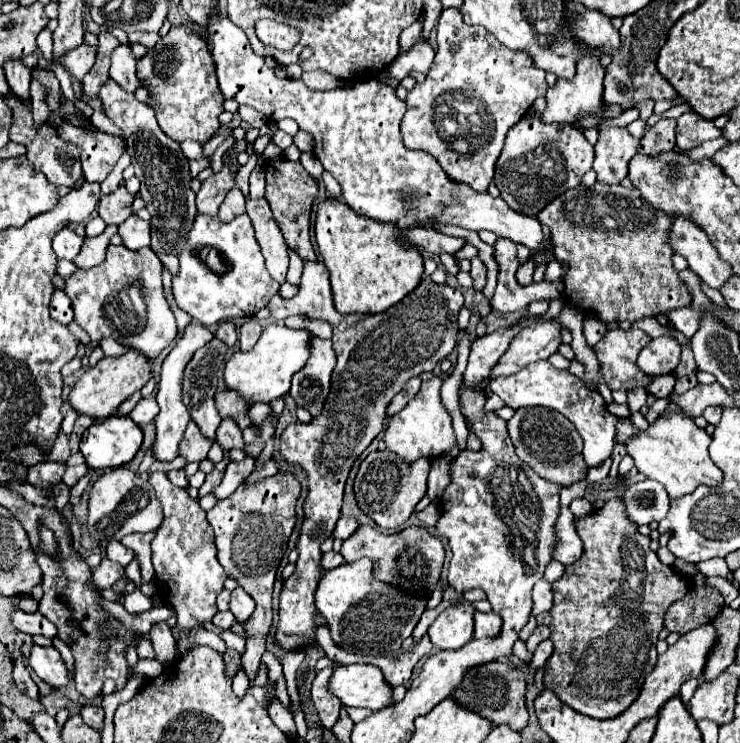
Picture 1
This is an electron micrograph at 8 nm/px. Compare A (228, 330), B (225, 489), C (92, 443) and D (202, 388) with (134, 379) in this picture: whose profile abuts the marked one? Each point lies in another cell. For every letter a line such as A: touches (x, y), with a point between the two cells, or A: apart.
A: apart
B: apart
C: touches (105, 418)
D: apart

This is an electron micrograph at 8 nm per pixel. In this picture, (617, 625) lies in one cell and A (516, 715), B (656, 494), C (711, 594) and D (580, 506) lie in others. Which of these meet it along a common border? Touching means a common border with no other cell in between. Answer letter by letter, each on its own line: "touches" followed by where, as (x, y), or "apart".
A: apart
B: touches (625, 511)
C: touches (672, 605)
D: touches (586, 515)

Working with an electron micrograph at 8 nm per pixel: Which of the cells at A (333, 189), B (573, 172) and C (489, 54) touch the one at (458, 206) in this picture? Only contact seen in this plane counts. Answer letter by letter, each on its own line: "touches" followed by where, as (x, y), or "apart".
A: touches (336, 181)
B: touches (516, 210)
C: touches (433, 157)

